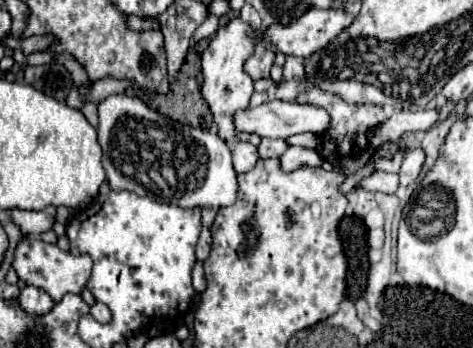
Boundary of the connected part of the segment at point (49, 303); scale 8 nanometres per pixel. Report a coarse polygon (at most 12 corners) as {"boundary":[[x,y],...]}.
{"boundary":[[26,286],[20,308],[32,316],[48,314],[54,300],[40,288]]}

